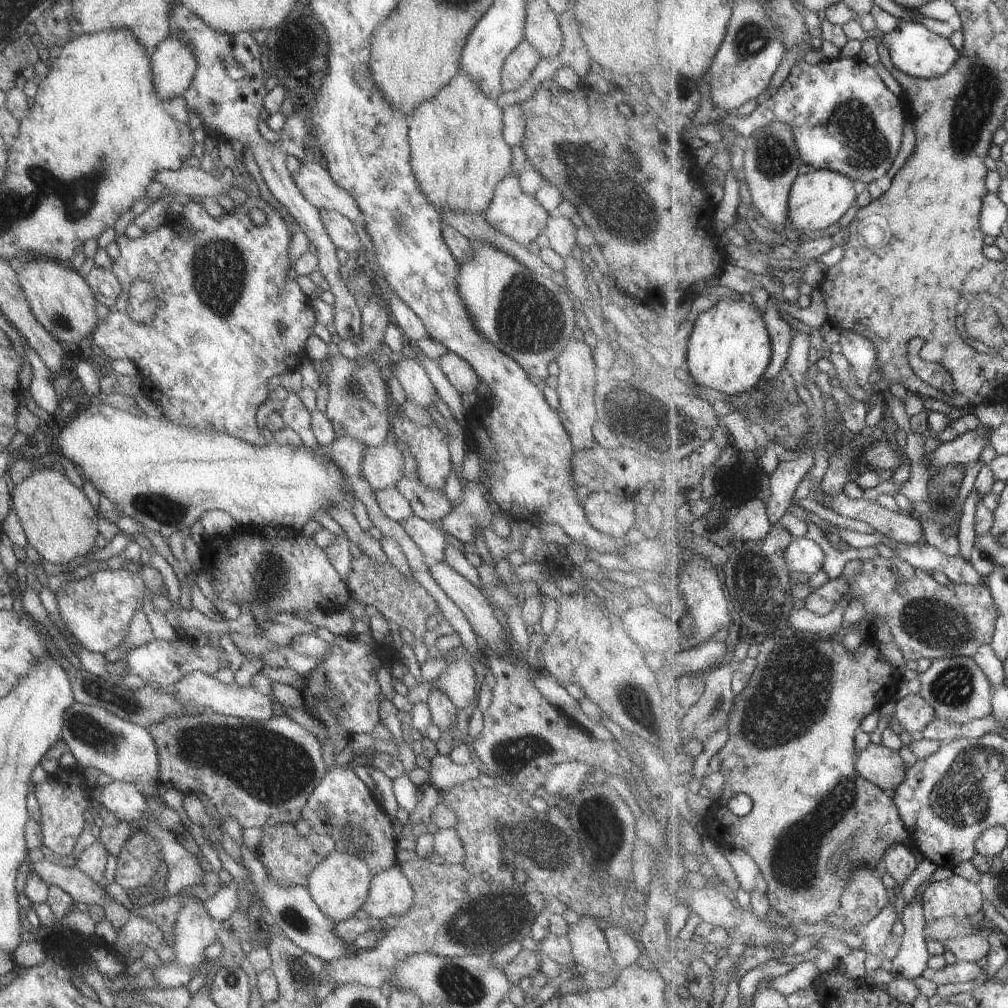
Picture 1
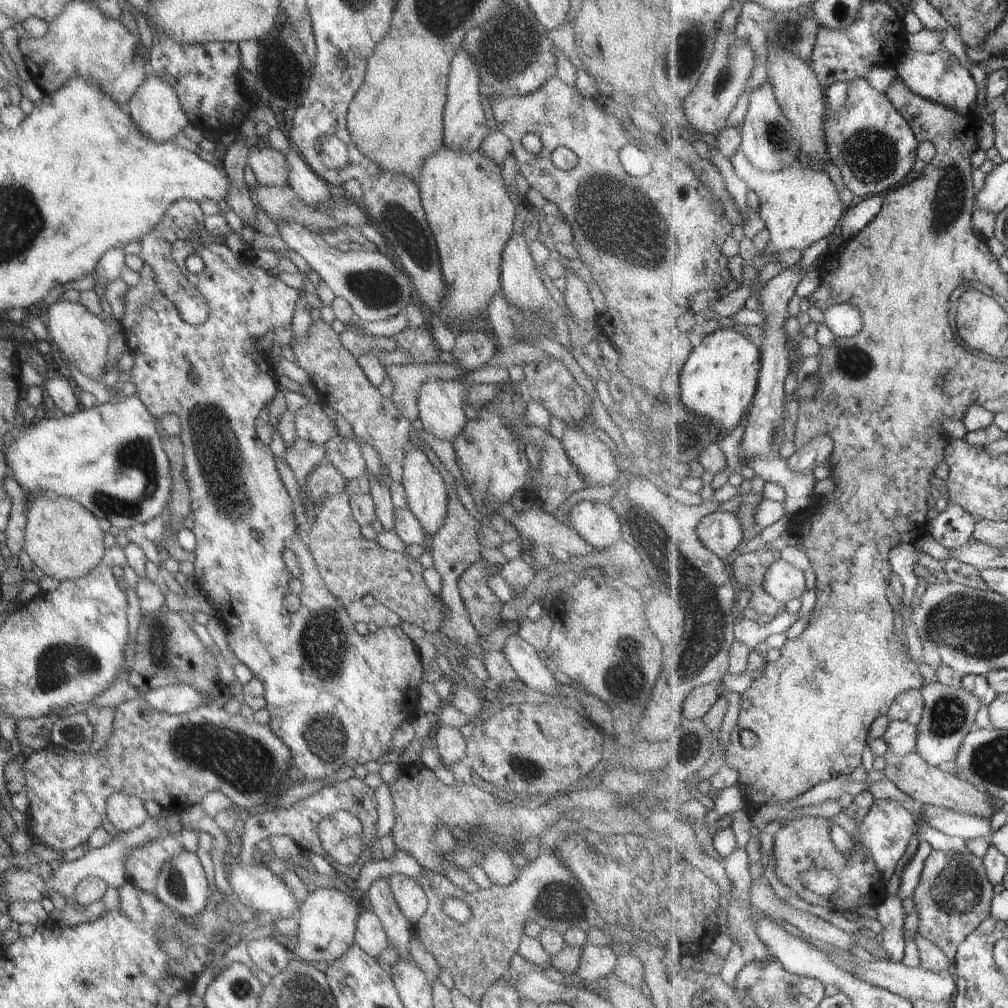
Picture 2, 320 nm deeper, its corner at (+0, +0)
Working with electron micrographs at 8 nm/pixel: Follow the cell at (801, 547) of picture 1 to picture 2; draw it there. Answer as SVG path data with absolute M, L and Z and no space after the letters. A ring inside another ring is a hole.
M781 558L765 570L763 590L782 603L799 599L807 590L805 574L799 567Z

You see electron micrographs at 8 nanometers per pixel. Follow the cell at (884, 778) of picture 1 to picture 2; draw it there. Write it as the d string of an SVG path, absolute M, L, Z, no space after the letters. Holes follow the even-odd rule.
M915 751L905 756L886 752L884 757L885 766L881 771L885 778L893 782L902 792L915 800L917 804L943 807L944 809L988 819L1000 810L995 809L995 804L993 804L989 793L964 781L957 775L941 772L938 767L930 765L923 756Z

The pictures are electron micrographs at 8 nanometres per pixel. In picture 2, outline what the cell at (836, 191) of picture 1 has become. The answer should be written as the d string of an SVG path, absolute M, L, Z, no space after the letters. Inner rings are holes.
M806 166L805 170L799 170L793 176L789 172L781 172L777 174L775 180L777 184L787 184L787 188L777 192L777 188L783 188L783 186L775 184L773 186L775 192L771 192L771 200L765 200L769 190L763 192L761 216L771 232L771 241L768 242L764 251L766 255L793 250L793 248L803 252L813 242L823 240L828 234L833 234L833 230L839 226L846 209L837 186L833 184L833 180L826 172L814 171Z

